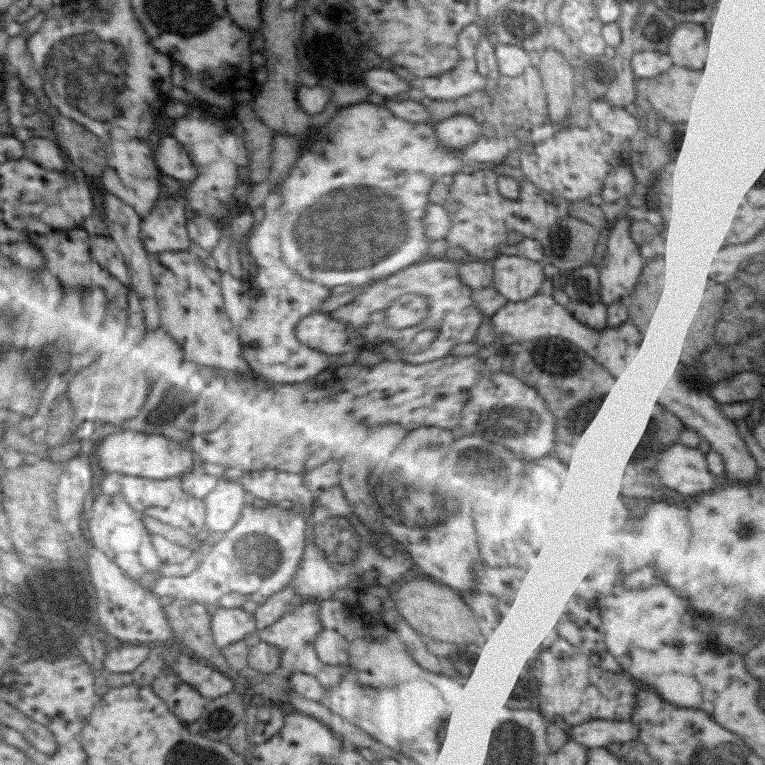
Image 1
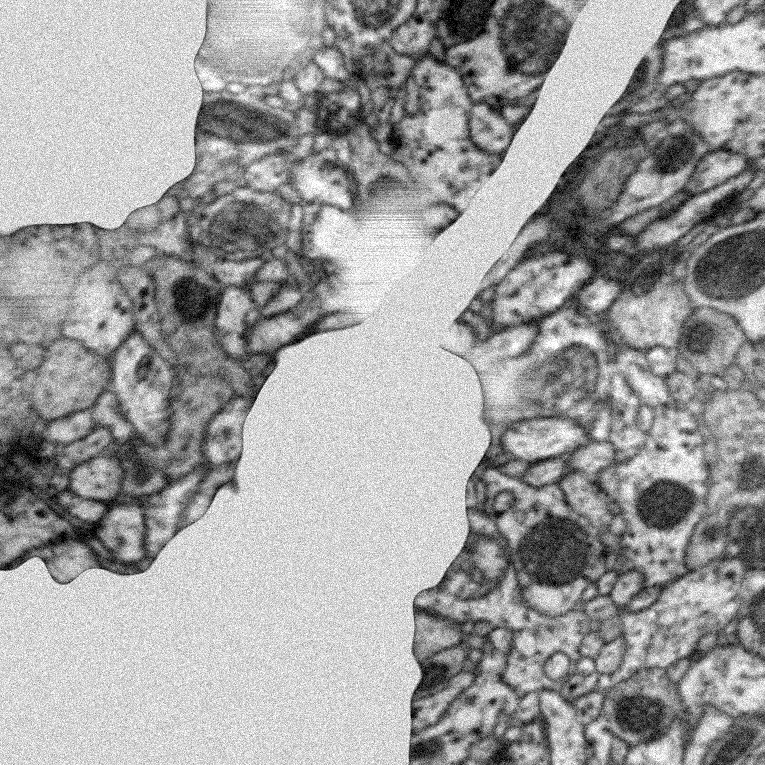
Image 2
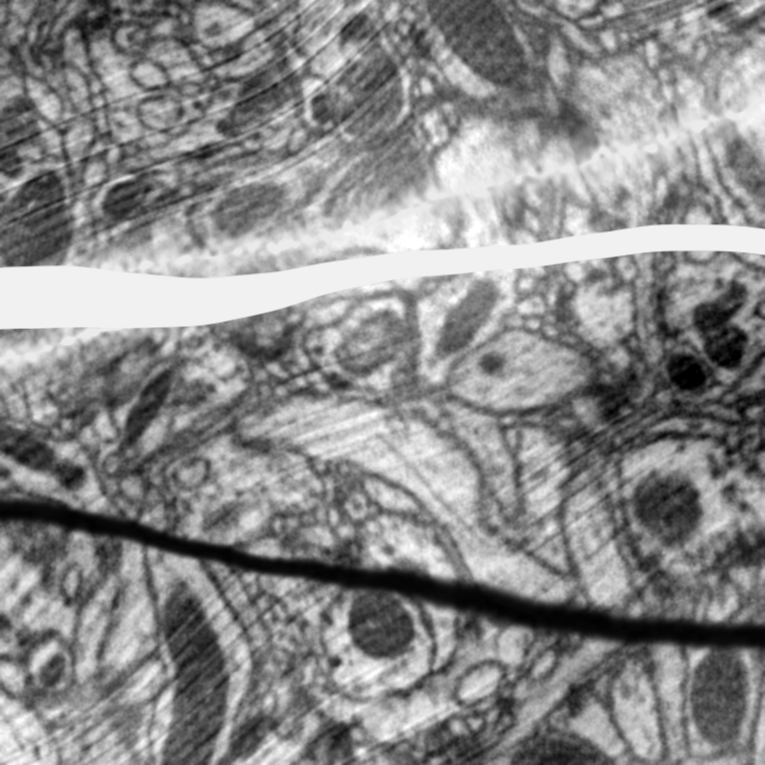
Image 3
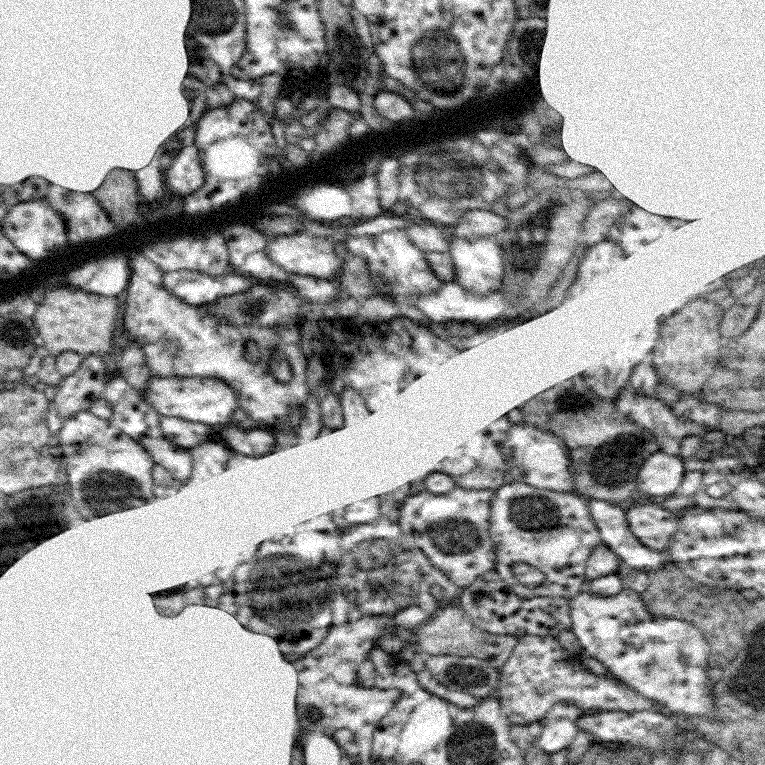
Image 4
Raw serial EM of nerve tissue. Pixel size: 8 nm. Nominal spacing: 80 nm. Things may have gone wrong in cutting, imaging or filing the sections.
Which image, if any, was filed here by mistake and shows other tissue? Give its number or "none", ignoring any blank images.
3

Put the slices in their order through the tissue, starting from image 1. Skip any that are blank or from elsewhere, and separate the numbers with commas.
1, 4, 2

